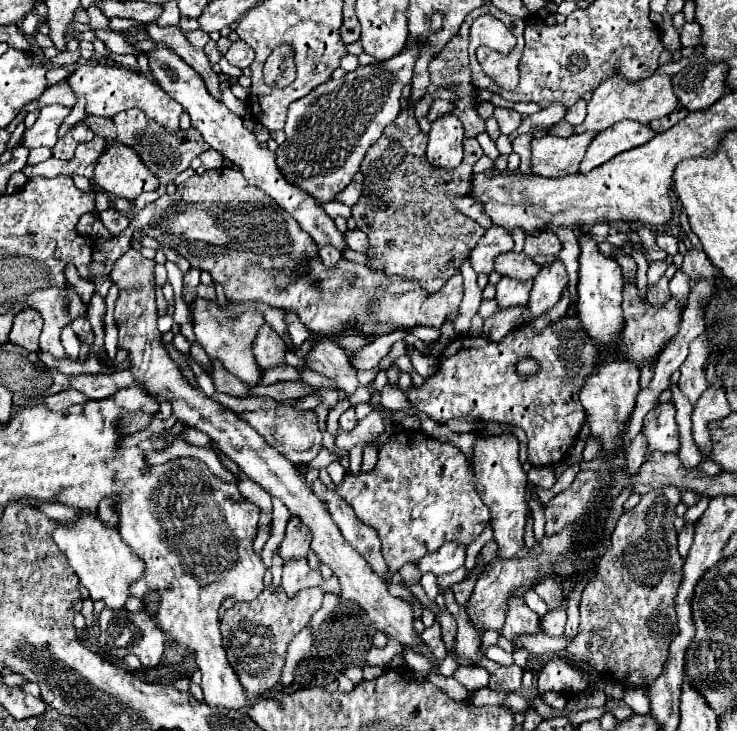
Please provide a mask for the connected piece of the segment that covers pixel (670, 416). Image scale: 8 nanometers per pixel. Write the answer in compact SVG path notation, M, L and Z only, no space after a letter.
M659 403L645 417L645 437L649 441L647 455L651 451L675 453L679 449L679 431L675 423L675 407L673 403Z

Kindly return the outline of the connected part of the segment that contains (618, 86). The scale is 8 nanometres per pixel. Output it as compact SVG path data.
M651 75L647 79L641 79L637 83L627 83L619 77L609 77L607 81L603 81L595 91L591 101L587 103L587 117L581 125L575 125L573 131L579 133L601 133L603 129L623 121L623 119L631 119L637 123L647 125L653 119L661 119L667 117L669 113L673 113L677 107L677 97L673 95L673 87L671 87L671 77L669 75Z

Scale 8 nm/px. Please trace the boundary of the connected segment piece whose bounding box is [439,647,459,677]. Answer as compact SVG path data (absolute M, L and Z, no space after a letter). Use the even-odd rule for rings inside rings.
M453 647L453 651L451 651L451 655L445 657L439 665L441 665L441 667L439 667L439 673L443 673L445 677L449 677L449 675L453 675L453 673L457 671L457 667L459 667L459 657L457 657L455 647Z

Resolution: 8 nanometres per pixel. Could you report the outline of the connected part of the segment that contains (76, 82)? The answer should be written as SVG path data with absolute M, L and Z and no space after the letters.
M85 63L85 65L79 65L65 81L73 89L77 99L81 95L85 97L85 101L87 101L85 111L91 115L113 119L119 111L139 107L147 117L151 117L151 121L157 121L169 133L175 133L179 129L179 117L183 113L183 107L175 99L171 99L155 81L139 75L137 71L119 67L119 65Z

